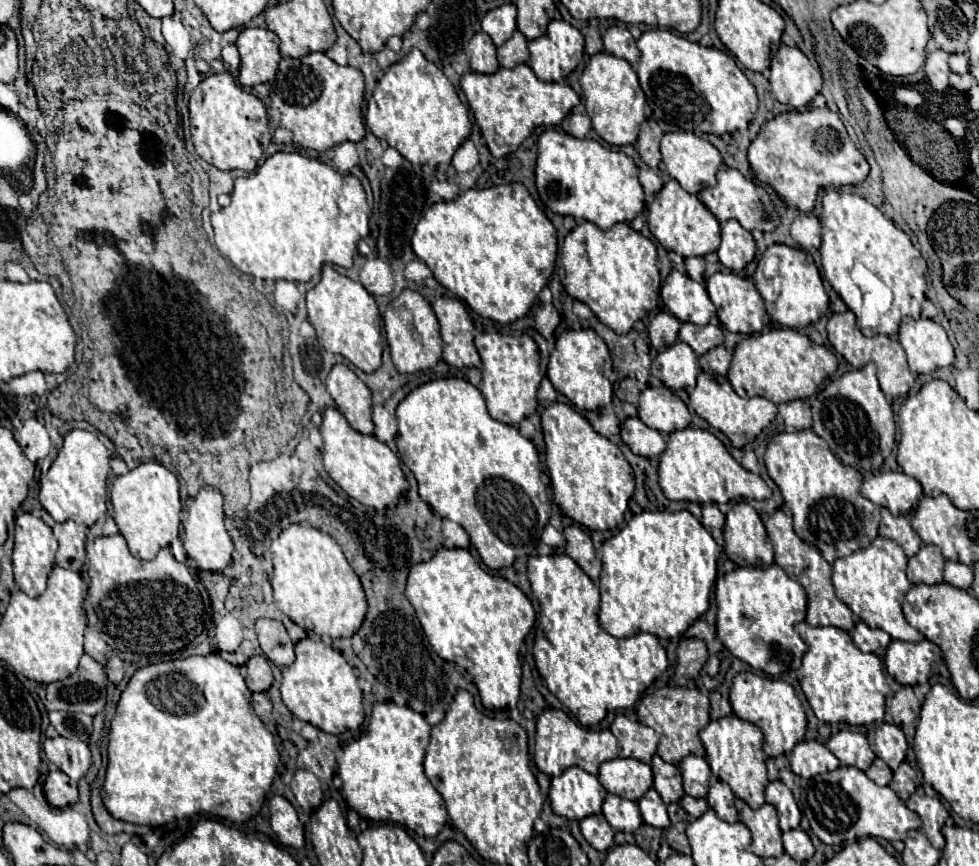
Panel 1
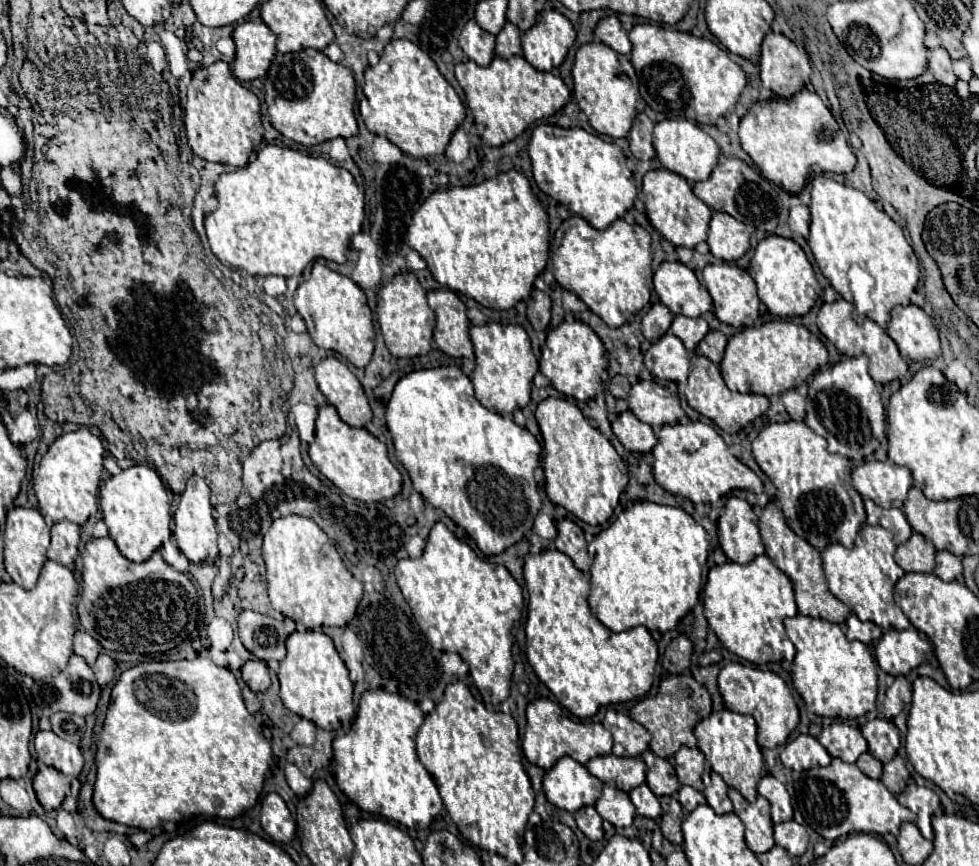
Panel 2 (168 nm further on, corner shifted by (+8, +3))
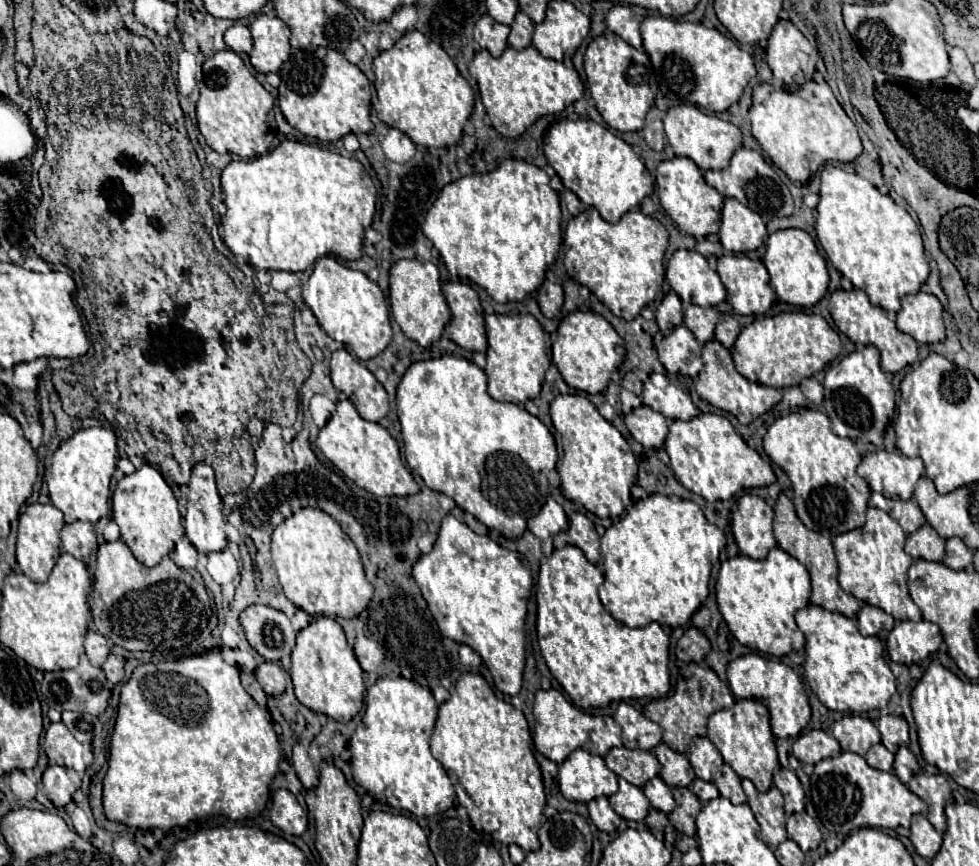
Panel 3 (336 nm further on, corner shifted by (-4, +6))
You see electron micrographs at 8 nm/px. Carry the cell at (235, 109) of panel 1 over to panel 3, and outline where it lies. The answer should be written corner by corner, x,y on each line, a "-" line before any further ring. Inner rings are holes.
221,50
213,54
203,64
203,86
199,86
201,96
197,100
197,124
207,144
219,154
237,154
241,158
255,158
269,150
275,138
275,122
273,122
273,96
255,80
255,76
247,70
239,54
233,50

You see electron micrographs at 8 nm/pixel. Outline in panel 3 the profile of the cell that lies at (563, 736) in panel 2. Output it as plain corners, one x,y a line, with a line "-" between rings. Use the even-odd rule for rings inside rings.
553,688
537,690
533,714
535,714
535,732
533,732
535,750
557,764
561,764
577,748
583,748
595,756
605,756
611,748
621,746
621,730
611,716
591,716
573,706
561,692

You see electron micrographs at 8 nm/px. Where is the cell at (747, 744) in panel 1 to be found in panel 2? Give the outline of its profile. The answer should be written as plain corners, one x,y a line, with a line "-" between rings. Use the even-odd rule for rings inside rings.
721,709
695,725
695,737
697,737
697,747
707,757
707,763
711,765
711,769
719,773
729,787
735,787
747,801
755,801
757,783
765,773
761,747
757,745
757,739
755,739
757,737
755,719
729,709

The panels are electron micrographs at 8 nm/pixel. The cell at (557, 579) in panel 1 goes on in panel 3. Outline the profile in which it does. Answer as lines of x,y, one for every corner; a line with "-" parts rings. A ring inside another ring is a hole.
565,546
553,550
549,558
541,562
537,580
537,636
541,654
553,674
553,678
563,686
575,706
605,708
613,700
629,698
661,698
669,692
669,636
661,630
657,622
645,628
629,628
617,622
599,602
597,588
603,584
603,572
599,566
587,562
585,554
577,546

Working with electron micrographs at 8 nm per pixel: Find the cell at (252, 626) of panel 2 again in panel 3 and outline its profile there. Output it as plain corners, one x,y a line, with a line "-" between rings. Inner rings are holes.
253,604
241,612
241,624
249,644
265,660
279,660
281,656
291,654
297,632
283,612

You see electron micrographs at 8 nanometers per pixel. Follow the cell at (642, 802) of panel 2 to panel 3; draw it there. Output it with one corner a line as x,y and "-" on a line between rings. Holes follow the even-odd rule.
655,776
651,782
647,782
643,786
643,792
645,792
645,796
647,796
647,800
651,802
653,808
657,808
665,814
671,814
671,810
675,810
671,788
659,776

